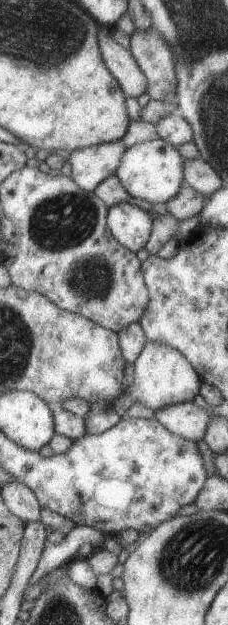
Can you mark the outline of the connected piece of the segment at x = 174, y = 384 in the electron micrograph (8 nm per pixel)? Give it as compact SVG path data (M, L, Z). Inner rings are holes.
M148 341L142 347L133 362L133 373L134 382L125 385L123 392L110 406L120 416L123 416L127 408L136 401L153 411L171 404L190 402L198 394L198 388L202 386L198 373L181 352L156 341Z

